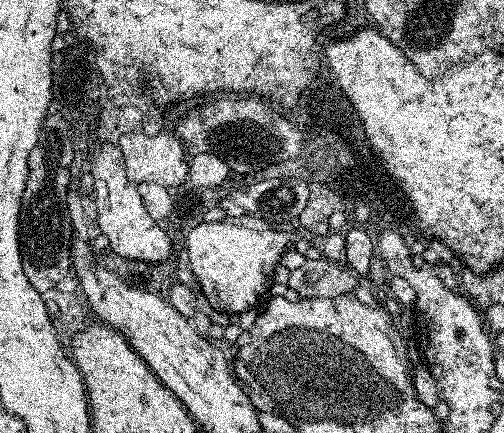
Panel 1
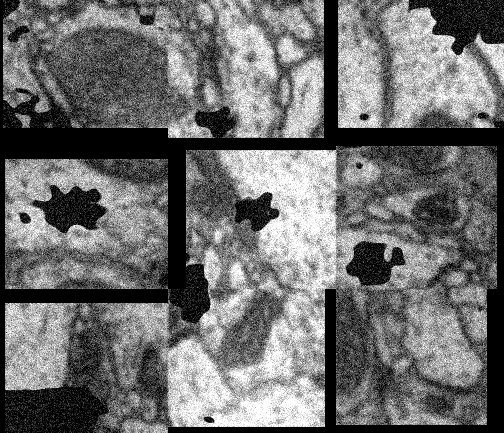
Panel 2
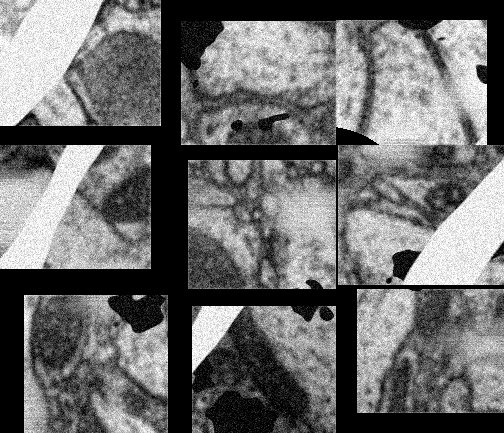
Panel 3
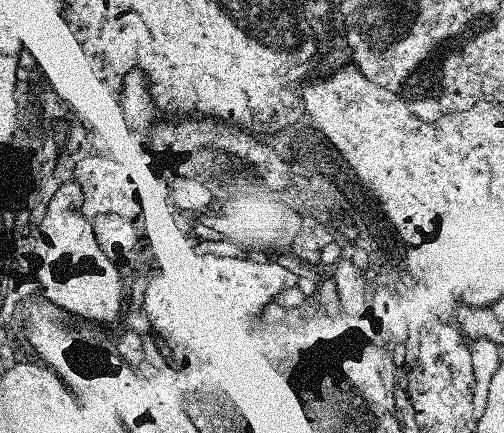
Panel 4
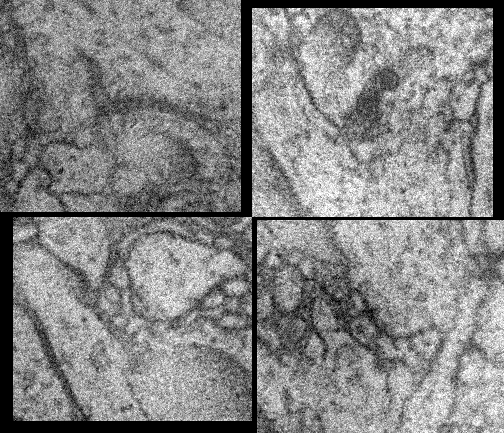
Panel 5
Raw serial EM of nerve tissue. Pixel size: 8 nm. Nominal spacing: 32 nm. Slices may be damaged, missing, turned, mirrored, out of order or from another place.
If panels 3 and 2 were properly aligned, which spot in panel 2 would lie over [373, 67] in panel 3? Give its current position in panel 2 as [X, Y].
[386, 45]

